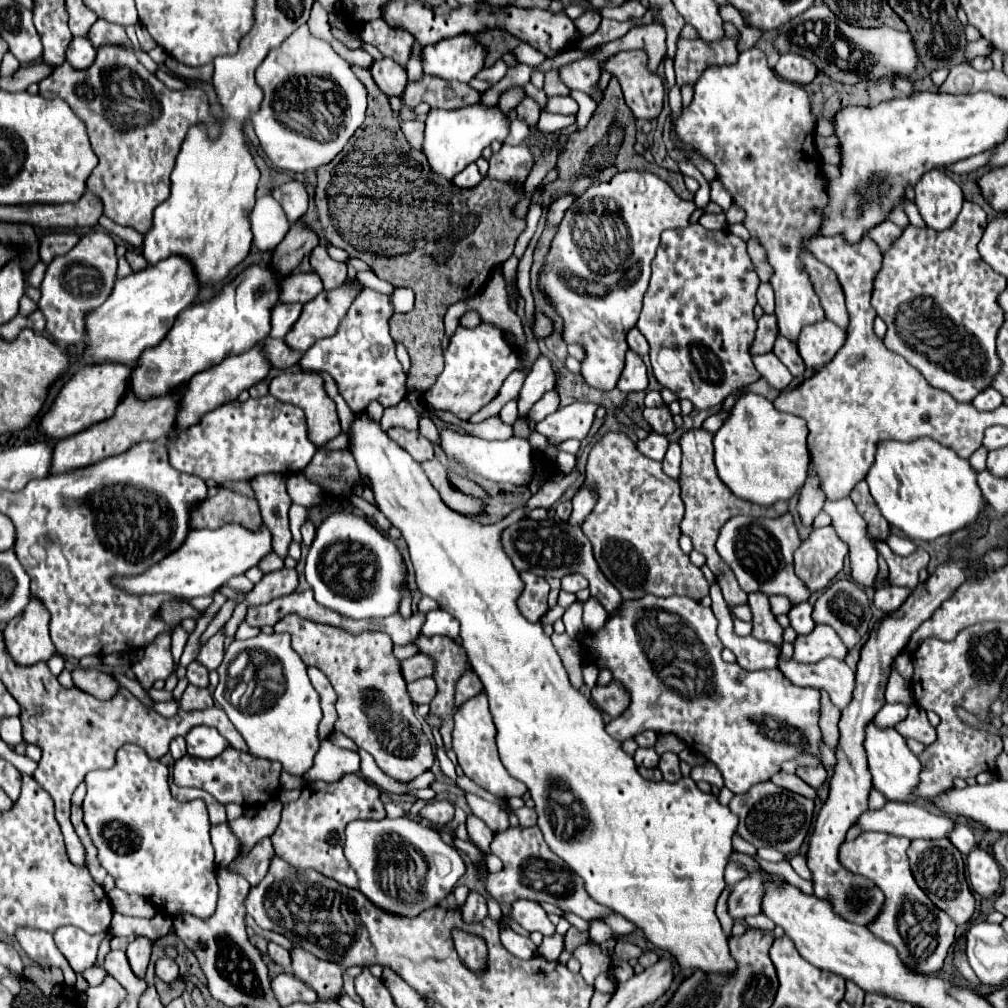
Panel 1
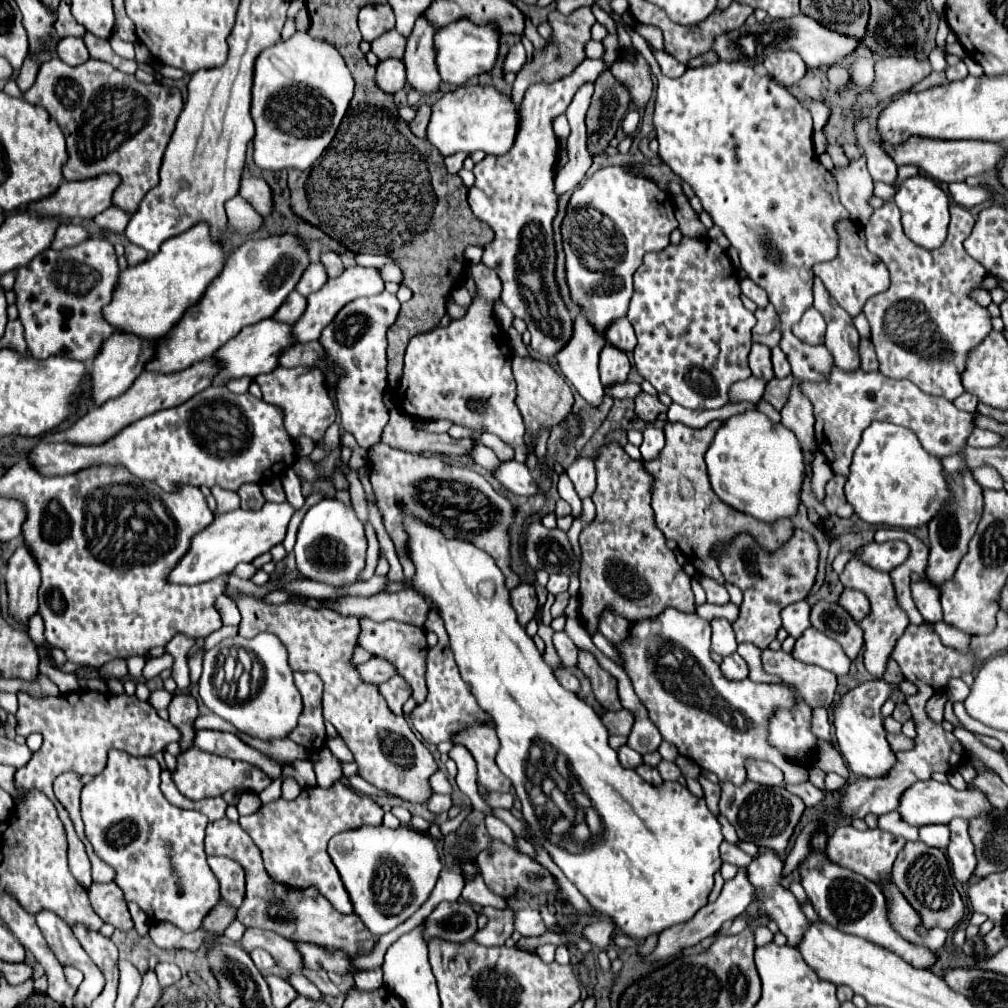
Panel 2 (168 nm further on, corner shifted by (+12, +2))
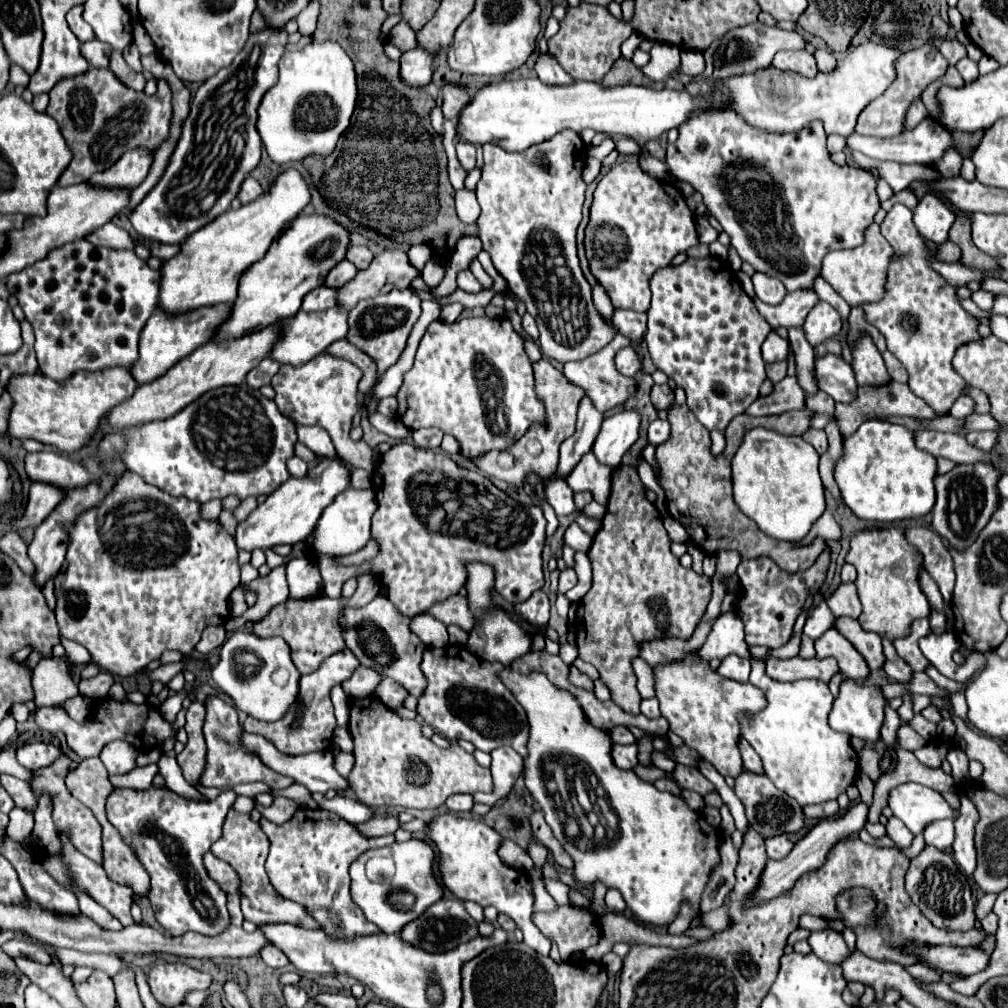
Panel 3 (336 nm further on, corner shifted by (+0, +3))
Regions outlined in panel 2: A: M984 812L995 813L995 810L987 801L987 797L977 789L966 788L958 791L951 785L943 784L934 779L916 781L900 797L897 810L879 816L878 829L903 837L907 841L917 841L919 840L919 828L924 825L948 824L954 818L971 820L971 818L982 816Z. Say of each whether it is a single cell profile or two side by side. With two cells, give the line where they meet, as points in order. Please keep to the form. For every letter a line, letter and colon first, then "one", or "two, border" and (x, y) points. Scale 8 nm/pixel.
A: two, border (897, 810), (896, 812), (908, 824), (918, 828)

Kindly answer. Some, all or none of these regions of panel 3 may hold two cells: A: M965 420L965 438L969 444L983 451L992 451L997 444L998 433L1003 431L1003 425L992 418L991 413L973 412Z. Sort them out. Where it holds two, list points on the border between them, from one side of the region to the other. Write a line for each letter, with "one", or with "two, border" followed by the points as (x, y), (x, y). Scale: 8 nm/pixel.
A: two, border (965, 431), (994, 430), (997, 433)

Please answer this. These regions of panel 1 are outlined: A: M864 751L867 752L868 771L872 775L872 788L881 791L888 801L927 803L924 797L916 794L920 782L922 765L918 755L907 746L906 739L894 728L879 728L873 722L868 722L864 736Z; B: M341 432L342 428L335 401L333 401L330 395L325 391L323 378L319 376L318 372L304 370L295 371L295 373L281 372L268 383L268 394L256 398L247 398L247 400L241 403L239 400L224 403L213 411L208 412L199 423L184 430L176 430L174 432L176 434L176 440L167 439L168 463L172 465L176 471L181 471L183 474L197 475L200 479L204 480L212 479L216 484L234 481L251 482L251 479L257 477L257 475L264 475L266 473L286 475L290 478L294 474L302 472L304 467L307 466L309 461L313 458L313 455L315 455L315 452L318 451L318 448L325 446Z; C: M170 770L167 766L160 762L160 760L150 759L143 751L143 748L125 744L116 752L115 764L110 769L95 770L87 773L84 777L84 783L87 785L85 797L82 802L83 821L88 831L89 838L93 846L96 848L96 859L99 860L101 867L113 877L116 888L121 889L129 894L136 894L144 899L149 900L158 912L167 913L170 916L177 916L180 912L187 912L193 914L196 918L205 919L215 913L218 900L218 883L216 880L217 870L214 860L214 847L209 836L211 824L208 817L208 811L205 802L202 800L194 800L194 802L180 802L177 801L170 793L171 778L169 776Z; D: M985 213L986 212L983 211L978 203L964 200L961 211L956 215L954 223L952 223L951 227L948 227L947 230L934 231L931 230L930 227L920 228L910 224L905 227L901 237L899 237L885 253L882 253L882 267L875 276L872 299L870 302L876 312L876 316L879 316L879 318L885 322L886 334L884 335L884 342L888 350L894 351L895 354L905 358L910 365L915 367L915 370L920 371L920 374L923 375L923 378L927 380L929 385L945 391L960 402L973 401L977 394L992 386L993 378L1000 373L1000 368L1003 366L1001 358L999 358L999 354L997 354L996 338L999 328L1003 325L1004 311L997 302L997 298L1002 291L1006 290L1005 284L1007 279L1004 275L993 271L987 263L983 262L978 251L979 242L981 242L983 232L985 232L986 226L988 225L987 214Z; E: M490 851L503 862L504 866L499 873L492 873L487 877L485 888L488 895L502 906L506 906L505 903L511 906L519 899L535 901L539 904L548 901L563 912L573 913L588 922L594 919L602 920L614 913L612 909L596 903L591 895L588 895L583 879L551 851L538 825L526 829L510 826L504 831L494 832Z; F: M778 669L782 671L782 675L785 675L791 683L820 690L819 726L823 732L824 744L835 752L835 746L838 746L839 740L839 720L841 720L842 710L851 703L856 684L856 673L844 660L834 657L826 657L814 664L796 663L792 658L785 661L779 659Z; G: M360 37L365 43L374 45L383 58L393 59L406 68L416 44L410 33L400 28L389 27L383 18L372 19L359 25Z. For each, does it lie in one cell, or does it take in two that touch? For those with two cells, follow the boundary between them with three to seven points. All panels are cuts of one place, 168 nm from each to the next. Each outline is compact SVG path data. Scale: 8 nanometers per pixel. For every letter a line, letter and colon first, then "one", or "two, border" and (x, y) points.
A: one
B: two, border (268, 394), (302, 410), (308, 438), (318, 447)
C: one
D: one
E: one
F: two, border (820, 690), (823, 689), (830, 700), (842, 709)
G: one

